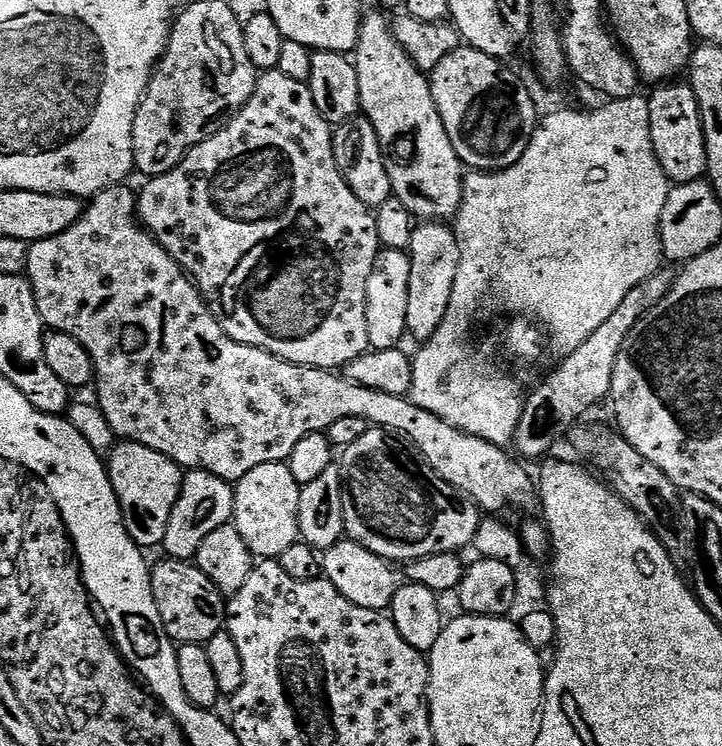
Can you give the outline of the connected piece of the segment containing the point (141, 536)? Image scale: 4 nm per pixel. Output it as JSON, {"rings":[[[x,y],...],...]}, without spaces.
{"rings":[[[126,440],[117,443],[112,451],[107,453],[106,467],[130,538],[141,550],[159,549],[166,538],[166,526],[170,522],[170,514],[178,502],[184,485],[185,473],[180,465],[166,458],[166,454],[150,450],[150,446]]]}

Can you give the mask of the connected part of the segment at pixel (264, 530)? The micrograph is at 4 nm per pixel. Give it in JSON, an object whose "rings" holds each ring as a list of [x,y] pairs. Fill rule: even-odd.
{"rings":[[[287,463],[254,466],[250,474],[235,481],[234,526],[242,534],[242,542],[256,558],[278,558],[289,546],[300,540],[298,502],[302,485],[294,478]]]}

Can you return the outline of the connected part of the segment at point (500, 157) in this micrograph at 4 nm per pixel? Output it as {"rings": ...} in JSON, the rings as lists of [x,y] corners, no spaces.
{"rings":[[[461,46],[454,54],[446,54],[430,74],[442,126],[446,126],[458,158],[469,169],[497,172],[514,166],[536,133],[536,100],[508,66],[490,54],[482,54],[482,50]]]}

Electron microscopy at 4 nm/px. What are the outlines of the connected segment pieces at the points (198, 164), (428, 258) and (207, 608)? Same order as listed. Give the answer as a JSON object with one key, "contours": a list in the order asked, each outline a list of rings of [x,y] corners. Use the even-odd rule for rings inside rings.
{"contours":[[[[264,70],[259,73],[256,89],[246,106],[219,132],[208,140],[201,142],[186,154],[184,161],[174,170],[161,176],[153,176],[147,181],[144,189],[138,192],[138,219],[151,232],[157,244],[178,262],[188,273],[200,290],[200,295],[214,309],[224,332],[234,342],[242,342],[246,346],[254,346],[266,350],[283,360],[301,364],[307,368],[343,369],[344,365],[369,351],[368,327],[366,326],[366,286],[370,282],[370,270],[374,270],[374,262],[382,251],[378,238],[378,226],[373,209],[367,208],[350,190],[346,178],[338,170],[338,162],[334,158],[334,142],[332,141],[333,125],[321,114],[318,106],[314,106],[314,94],[307,84],[294,82],[294,78],[282,74],[279,70]]],[[[444,222],[417,223],[413,227],[412,241],[407,251],[412,257],[410,262],[410,302],[406,304],[407,335],[420,340],[416,342],[427,342],[442,326],[450,306],[450,296],[454,294],[454,280],[458,278],[458,262],[460,261],[456,233]]],[[[163,558],[157,564],[151,565],[152,593],[158,606],[158,614],[164,623],[166,634],[173,644],[203,644],[207,645],[214,634],[225,631],[226,628],[226,597],[223,592],[202,574],[195,563],[187,560]]]]}

